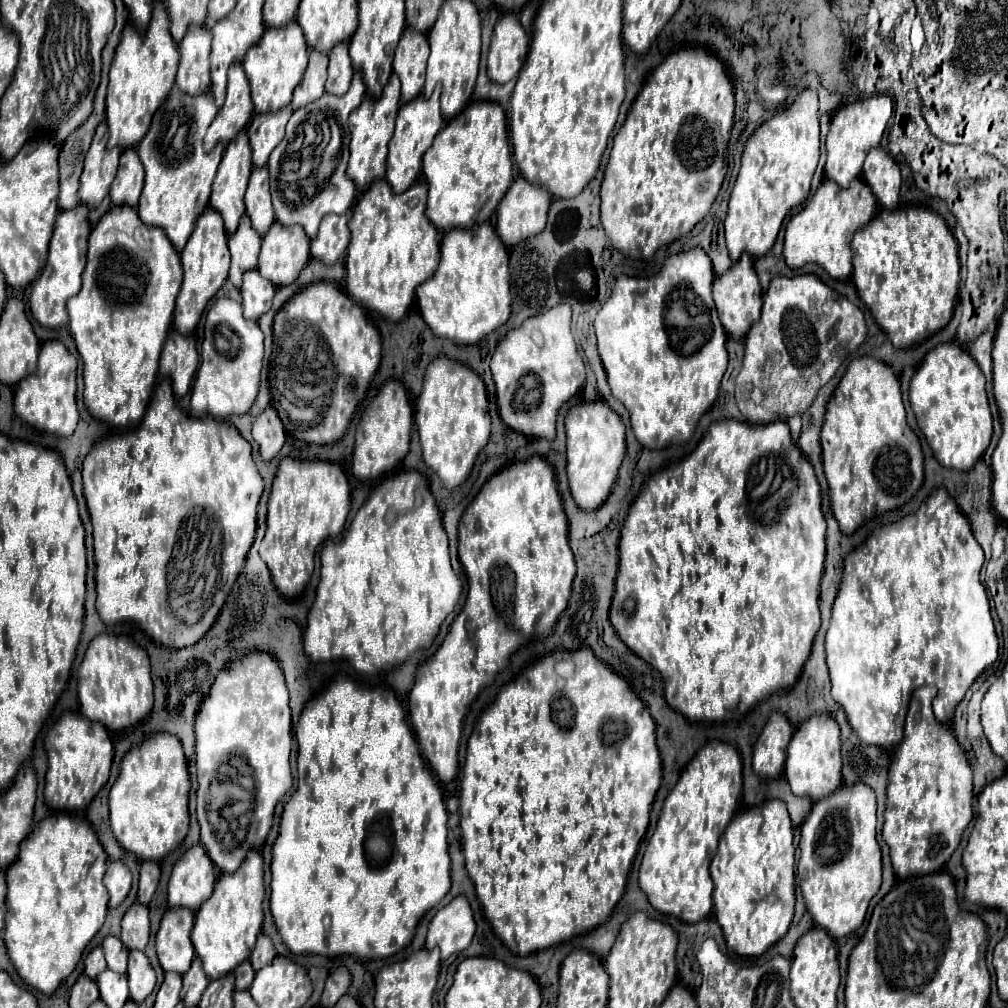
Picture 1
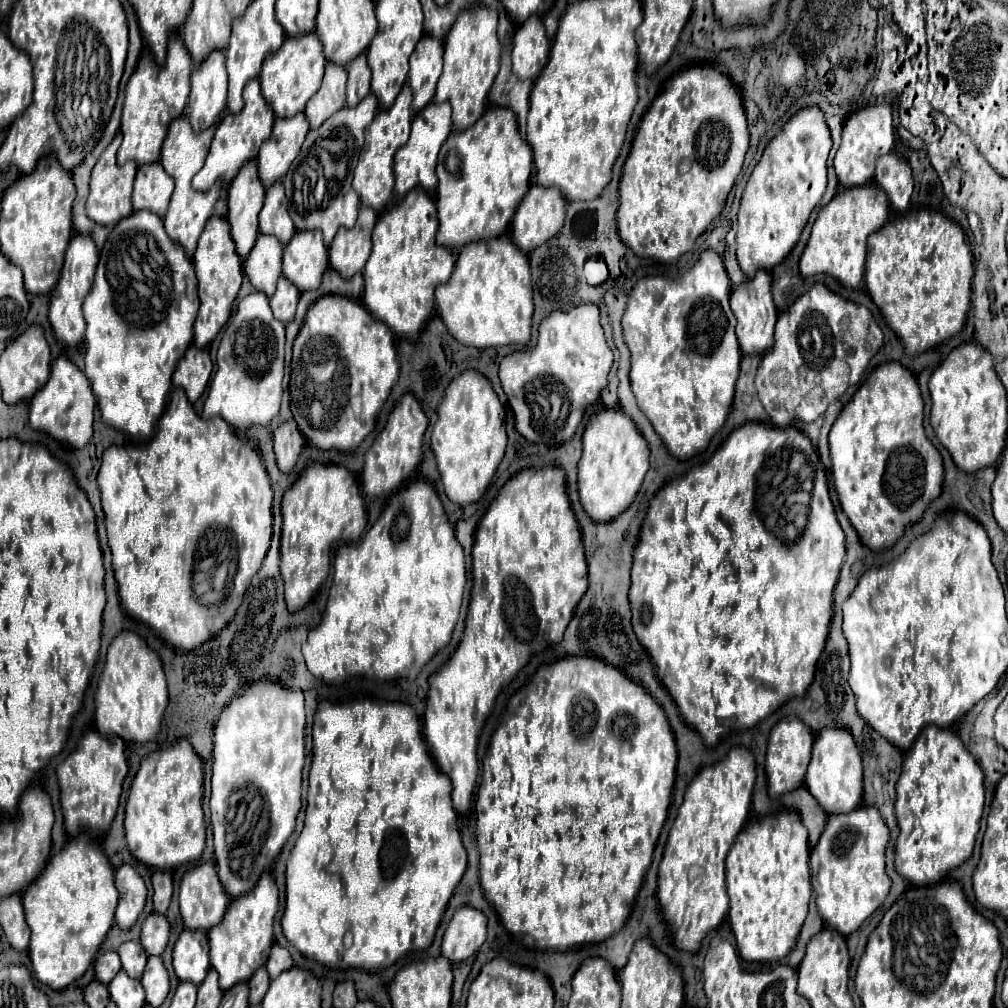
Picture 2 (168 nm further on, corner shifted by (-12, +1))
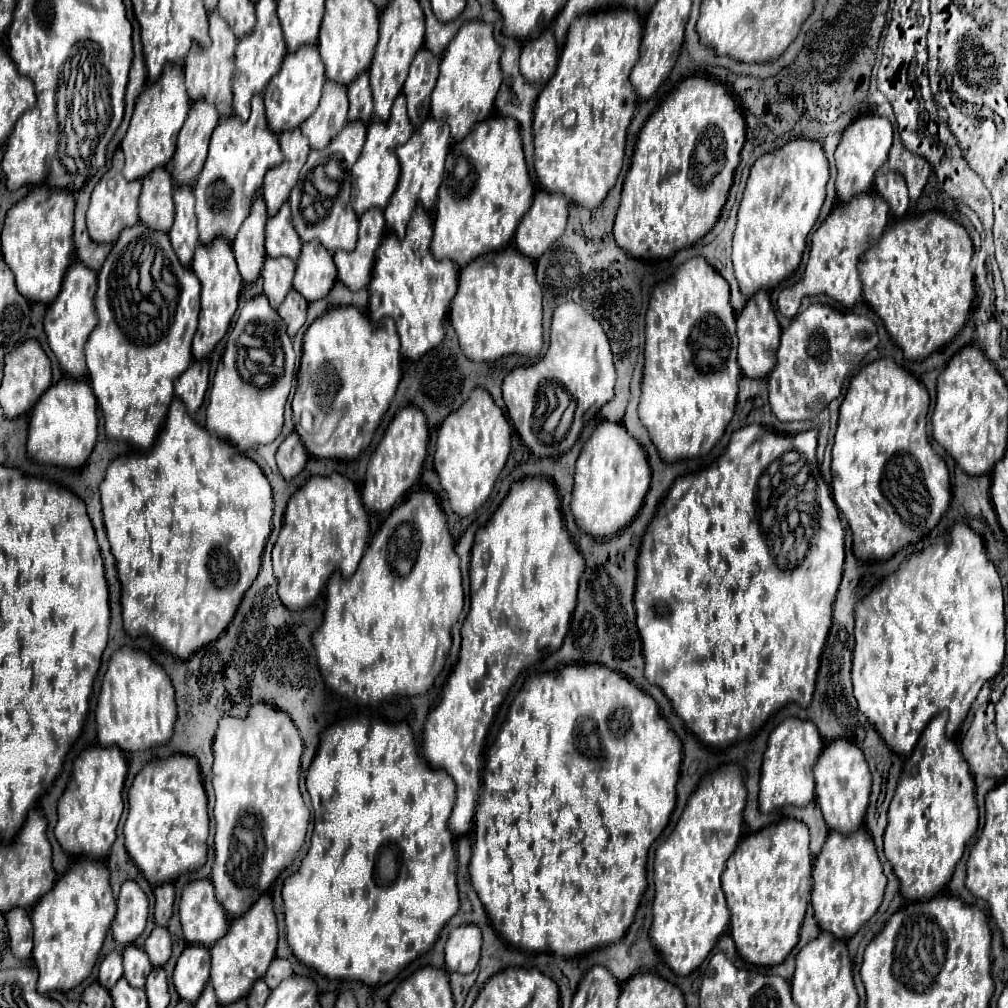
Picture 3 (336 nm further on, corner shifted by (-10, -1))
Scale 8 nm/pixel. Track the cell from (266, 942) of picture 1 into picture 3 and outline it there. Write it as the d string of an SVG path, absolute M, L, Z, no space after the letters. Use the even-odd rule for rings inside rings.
M276 957L276 959L270 963L270 967L268 967L268 971L266 971L264 981L268 983L268 987L270 987L270 989L276 989L276 987L278 987L278 983L280 983L282 979L290 977L290 975L292 975L290 961L288 961L288 959L278 959L278 957Z

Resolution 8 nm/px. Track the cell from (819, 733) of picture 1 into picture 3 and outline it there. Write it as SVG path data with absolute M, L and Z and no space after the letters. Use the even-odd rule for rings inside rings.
M834 739L826 743L814 765L814 779L816 803L822 809L826 825L830 825L832 831L838 829L838 833L854 833L854 829L862 827L872 785L872 777L862 751L846 739Z

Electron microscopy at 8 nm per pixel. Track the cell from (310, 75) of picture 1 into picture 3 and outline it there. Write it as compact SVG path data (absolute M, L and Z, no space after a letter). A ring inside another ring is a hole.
M326 81L322 89L322 101L318 109L306 119L300 129L308 137L312 149L322 149L330 137L336 137L340 129L346 125L348 113L348 95L346 87L334 81Z

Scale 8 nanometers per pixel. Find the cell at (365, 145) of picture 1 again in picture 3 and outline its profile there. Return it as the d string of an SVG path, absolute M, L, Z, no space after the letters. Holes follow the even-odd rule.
M404 93L398 95L398 99L392 105L392 115L388 121L374 119L368 125L368 135L364 141L364 147L360 151L358 161L352 167L352 197L350 205L356 211L356 215L362 215L370 207L384 209L390 201L390 193L394 193L394 185L398 183L398 157L396 147L404 145L410 135L414 133L414 125L410 123L406 115L406 97Z

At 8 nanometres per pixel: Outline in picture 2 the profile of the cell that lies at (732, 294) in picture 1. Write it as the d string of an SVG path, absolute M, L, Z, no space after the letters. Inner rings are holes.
M758 271L754 279L748 279L746 283L732 289L730 295L730 307L736 315L736 335L740 341L740 349L744 355L764 355L768 349L772 349L774 343L774 325L778 319L778 311L772 301L770 291L770 273Z

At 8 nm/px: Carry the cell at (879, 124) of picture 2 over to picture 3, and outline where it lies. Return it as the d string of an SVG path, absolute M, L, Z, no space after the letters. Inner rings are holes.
M860 115L854 119L842 133L842 139L836 147L836 191L842 201L850 201L850 197L864 193L870 189L876 171L886 163L892 145L892 125L886 117L880 115Z

